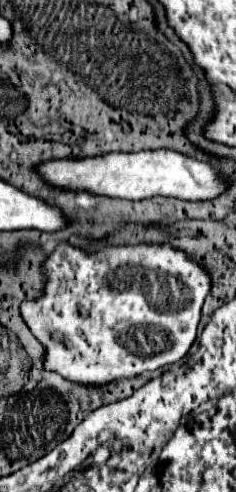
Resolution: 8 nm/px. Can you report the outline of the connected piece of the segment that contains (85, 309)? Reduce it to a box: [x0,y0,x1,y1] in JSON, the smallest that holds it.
[21,242,211,386]

